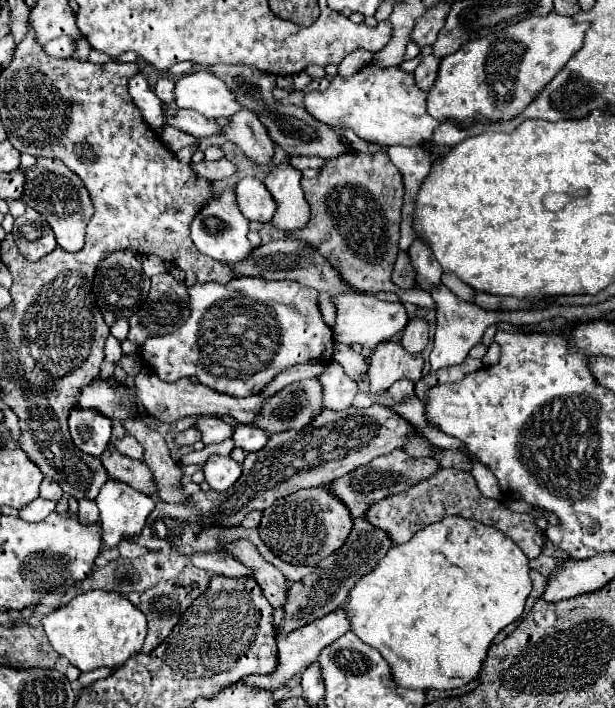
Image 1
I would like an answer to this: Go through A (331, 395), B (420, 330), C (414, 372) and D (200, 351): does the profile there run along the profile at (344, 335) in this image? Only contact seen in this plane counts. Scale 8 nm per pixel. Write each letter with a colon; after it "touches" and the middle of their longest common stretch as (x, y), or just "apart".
A: apart
B: touches (403, 328)
C: touches (382, 342)
D: touches (333, 334)

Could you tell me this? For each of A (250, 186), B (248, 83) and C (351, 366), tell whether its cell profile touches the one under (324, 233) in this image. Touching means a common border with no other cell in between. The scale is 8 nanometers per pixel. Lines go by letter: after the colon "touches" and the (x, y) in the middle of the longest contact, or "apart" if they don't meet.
A: apart
B: touches (337, 156)
C: apart

